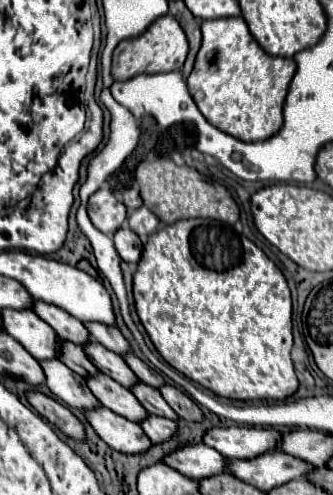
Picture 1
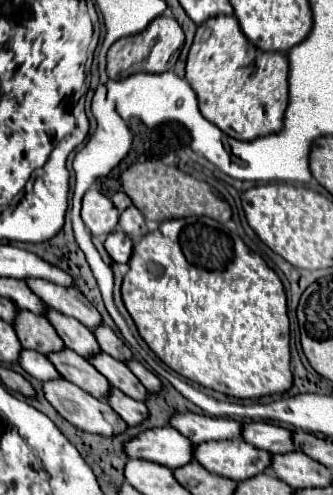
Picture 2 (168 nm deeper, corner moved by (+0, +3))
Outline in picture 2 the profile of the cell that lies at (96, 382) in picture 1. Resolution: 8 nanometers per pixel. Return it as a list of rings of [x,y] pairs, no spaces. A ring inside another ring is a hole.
[[[66,349],[60,353],[50,353],[48,359],[54,361],[56,369],[62,373],[64,379],[76,383],[80,389],[88,391],[92,397],[96,397],[96,399],[108,397],[108,393],[112,389],[108,379],[104,375],[100,375],[100,371],[94,369],[94,365],[88,363],[78,353]]]

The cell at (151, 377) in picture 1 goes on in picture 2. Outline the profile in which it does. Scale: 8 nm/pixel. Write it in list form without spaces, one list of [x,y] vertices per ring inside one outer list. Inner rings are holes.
[[[100,325],[98,329],[94,329],[94,335],[96,335],[96,339],[100,343],[100,349],[104,353],[108,353],[110,357],[114,357],[114,359],[118,359],[122,363],[132,361],[132,351],[124,345],[122,339],[116,337],[116,333],[108,325]]]

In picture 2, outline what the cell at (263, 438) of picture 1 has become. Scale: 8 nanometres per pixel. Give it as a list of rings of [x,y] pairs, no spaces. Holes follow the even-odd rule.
[[[196,413],[174,415],[170,423],[174,429],[178,429],[182,435],[194,441],[194,445],[200,445],[206,441],[232,441],[242,437],[242,429],[244,429],[240,421],[206,417]]]

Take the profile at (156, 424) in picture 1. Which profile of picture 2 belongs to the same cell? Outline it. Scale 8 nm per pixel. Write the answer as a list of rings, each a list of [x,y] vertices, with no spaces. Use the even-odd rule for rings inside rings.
[[[112,389],[110,397],[108,397],[108,403],[110,407],[128,423],[128,425],[140,425],[144,419],[148,419],[148,407],[140,401],[134,401],[132,397],[124,395],[122,391],[118,389]]]

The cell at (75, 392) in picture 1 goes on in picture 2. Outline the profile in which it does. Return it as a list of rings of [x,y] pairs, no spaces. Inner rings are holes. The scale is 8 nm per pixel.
[[[22,349],[20,367],[26,373],[30,373],[32,377],[36,377],[38,381],[56,381],[56,379],[62,379],[62,375],[56,371],[54,363],[46,355],[40,355],[40,353],[32,351],[32,349]]]

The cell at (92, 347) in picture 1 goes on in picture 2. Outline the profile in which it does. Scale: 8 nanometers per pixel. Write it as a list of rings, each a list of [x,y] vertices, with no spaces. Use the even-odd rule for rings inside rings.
[[[48,309],[48,321],[54,325],[54,329],[62,337],[64,345],[68,349],[76,351],[78,355],[82,355],[84,359],[90,359],[90,357],[102,353],[92,331],[88,327],[84,327],[80,321],[70,319],[70,317],[54,311],[54,309]]]

